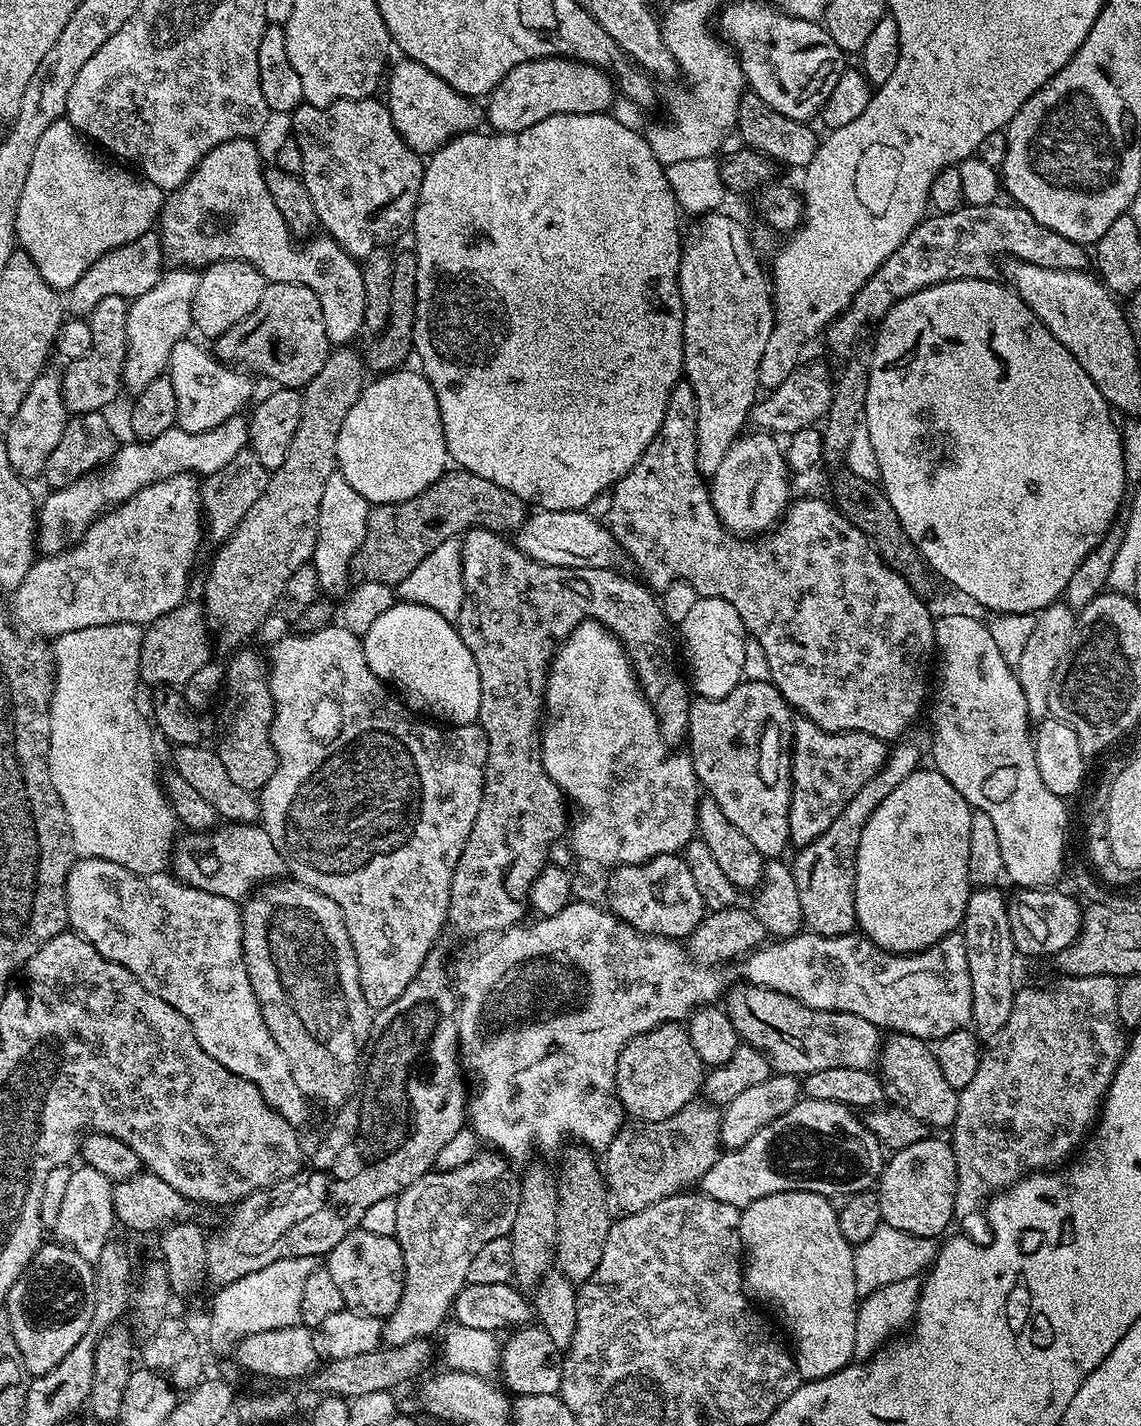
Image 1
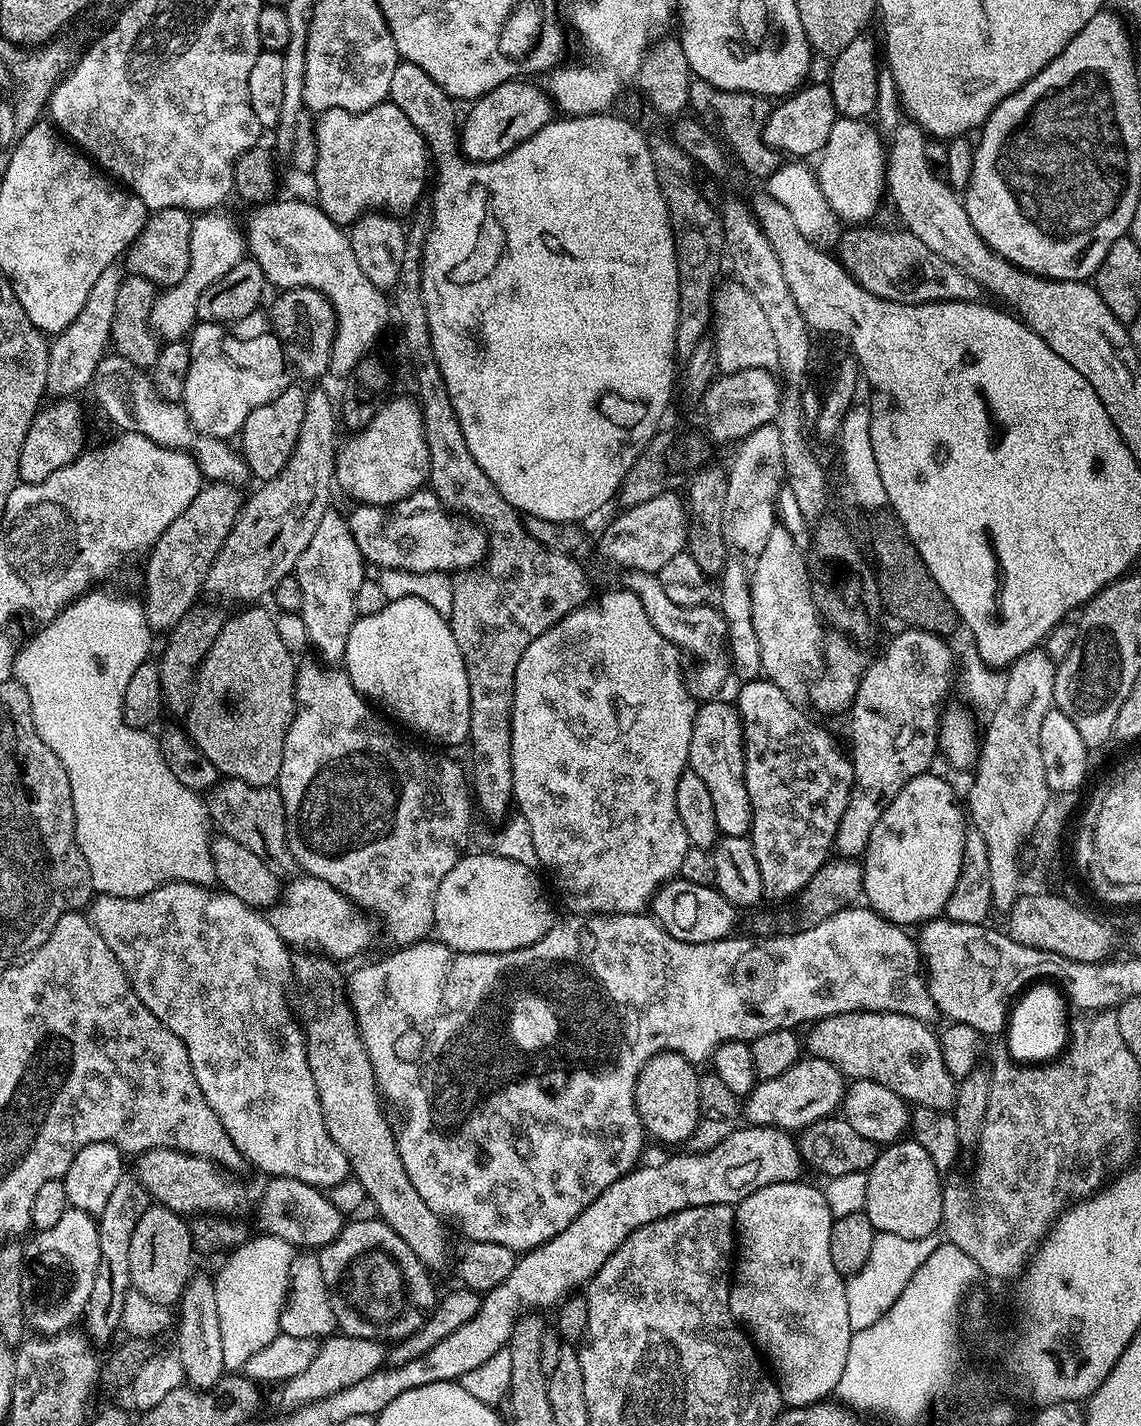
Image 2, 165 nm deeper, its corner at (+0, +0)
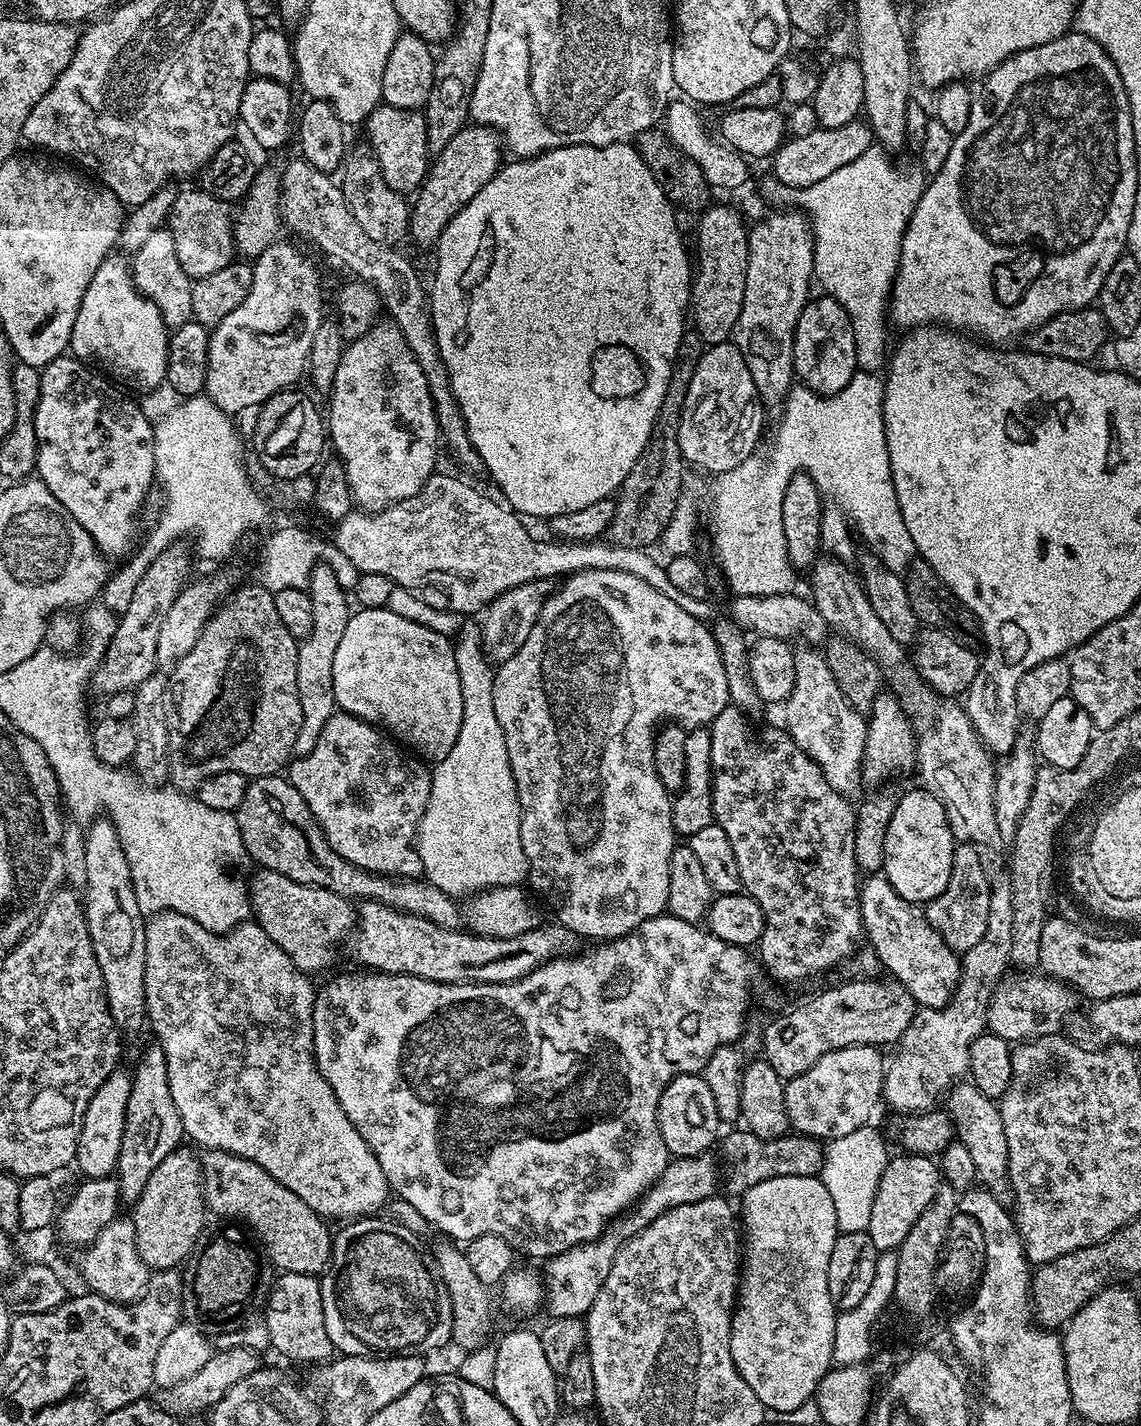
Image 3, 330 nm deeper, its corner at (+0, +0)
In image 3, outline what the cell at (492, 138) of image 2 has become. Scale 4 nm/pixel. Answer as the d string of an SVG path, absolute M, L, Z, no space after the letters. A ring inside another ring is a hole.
M472 122L458 130L458 134L450 138L446 150L431 161L428 175L415 193L416 204L414 200L408 217L408 236L420 244L435 245L450 218L454 218L454 214L458 214L458 210L462 210L462 206L466 206L466 202L470 202L470 198L494 178L502 164L500 152L502 141L496 129Z

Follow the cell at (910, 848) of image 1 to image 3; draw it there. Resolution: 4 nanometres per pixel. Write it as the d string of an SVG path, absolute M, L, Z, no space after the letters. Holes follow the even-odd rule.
M916 786L913 792L905 796L903 793L897 799L894 814L890 814L882 874L902 898L917 906L927 905L929 900L938 898L938 894L946 890L946 882L950 882L950 866L957 843L952 837L942 801Z

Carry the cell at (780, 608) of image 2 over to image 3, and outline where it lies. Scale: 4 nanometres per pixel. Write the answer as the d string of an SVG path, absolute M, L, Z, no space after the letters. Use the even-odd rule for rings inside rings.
M804 646L796 652L796 665L794 666L794 690L790 690L788 699L783 701L784 720L786 731L792 741L822 770L826 782L834 786L846 798L855 797L855 792L862 788L860 767L866 750L866 734L868 722L863 713L860 713L848 699L842 694L834 674L830 674L830 666L819 651Z

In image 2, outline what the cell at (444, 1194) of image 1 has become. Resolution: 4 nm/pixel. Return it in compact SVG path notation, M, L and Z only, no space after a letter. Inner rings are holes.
M333 1334L317 1347L314 1362L310 1362L302 1374L283 1381L275 1389L276 1404L280 1407L277 1409L291 1410L310 1402L318 1402L322 1398L330 1398L330 1394L338 1394L338 1390L346 1390L346 1386L354 1386L354 1382L370 1378L370 1374L385 1367L385 1364L386 1348L381 1341Z

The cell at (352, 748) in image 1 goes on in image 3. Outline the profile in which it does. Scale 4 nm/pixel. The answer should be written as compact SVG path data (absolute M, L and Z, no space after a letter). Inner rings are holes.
M333 712L330 722L322 726L322 734L318 734L314 748L304 756L296 756L287 765L286 779L302 798L306 798L306 806L310 806L310 814L314 814L324 837L346 862L364 872L393 878L416 878L423 873L416 849L416 831L430 798L432 773L423 759L409 754L377 725L367 724L349 712Z

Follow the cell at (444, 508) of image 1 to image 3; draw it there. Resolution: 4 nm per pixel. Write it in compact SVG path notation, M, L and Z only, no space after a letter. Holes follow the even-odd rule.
M694 330L685 331L676 351L675 362L671 366L666 394L663 395L662 406L659 407L654 426L651 428L650 438L618 489L613 520L602 535L605 543L624 546L627 549L646 550L661 541L664 529L673 517L680 501L680 493L684 489L682 478L686 461L681 454L681 447L678 446L678 424L681 422L682 406L685 404L690 380L705 350L703 340Z

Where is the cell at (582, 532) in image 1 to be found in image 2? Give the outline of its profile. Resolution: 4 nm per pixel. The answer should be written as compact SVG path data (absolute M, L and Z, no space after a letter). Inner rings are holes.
M628 570L623 573L623 576L623 587L627 591L633 592L638 598L638 602L642 602L642 606L646 606L646 618L650 618L654 630L658 630L658 634L662 634L662 638L666 638L685 653L693 652L696 656L702 656L700 658L715 657L717 655L715 652L720 647L722 649L725 647L728 628L719 607L712 605L711 608L711 603L708 602L696 606L678 606L666 595L655 572Z

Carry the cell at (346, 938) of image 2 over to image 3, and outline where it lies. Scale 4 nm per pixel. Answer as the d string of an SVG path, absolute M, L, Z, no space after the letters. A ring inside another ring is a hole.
M366 900L359 905L356 912L356 922L350 941L352 940L353 958L368 970L393 972L396 976L417 976L437 980L443 984L501 984L522 978L545 964L547 960L555 960L557 956L575 949L572 947L578 944L577 936L559 922L551 923L541 923L538 928L518 934L517 937L486 937L478 936L470 930L438 926L421 916L399 912L385 904Z

